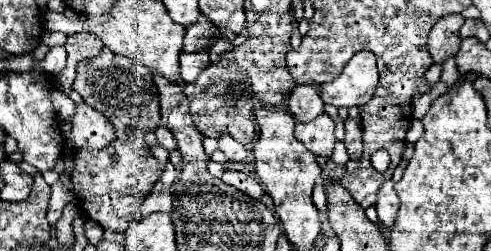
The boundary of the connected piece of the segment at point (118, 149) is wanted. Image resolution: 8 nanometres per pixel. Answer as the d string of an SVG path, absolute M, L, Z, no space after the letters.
M104 47L100 55L78 63L72 87L90 107L104 113L116 131L112 145L104 149L76 149L72 153L76 201L80 209L104 229L126 231L130 221L140 217L138 209L142 201L164 171L150 153L150 147L144 143L146 133L160 125L160 101L158 89L152 81L152 71L138 61L116 55Z

